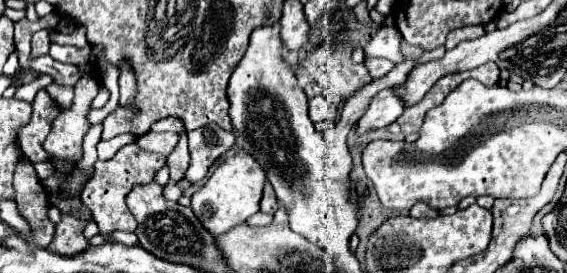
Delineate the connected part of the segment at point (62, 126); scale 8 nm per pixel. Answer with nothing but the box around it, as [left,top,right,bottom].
[43,77,97,161]

